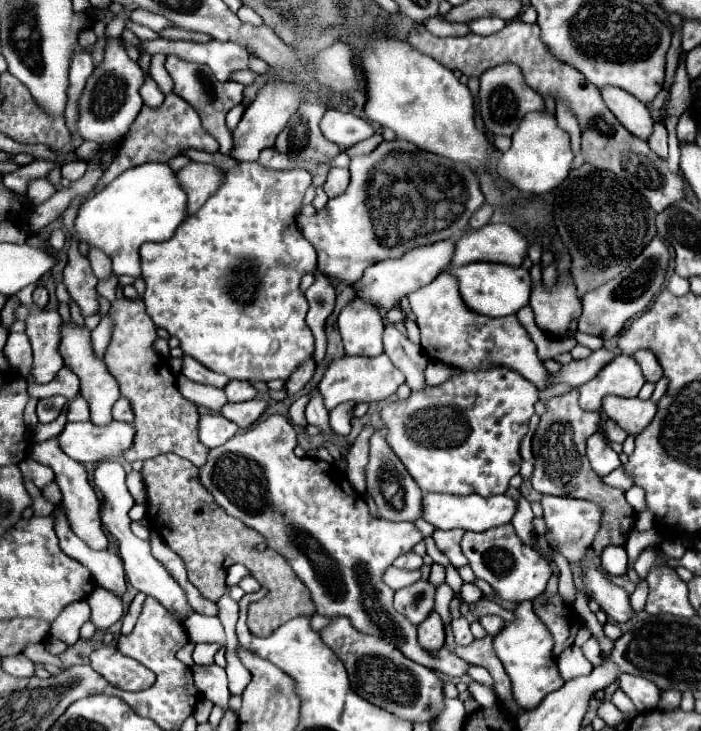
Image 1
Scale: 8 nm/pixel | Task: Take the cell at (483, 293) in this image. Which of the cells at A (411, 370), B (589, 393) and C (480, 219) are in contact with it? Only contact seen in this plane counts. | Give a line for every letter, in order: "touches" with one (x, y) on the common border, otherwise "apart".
A: apart
B: apart
C: apart

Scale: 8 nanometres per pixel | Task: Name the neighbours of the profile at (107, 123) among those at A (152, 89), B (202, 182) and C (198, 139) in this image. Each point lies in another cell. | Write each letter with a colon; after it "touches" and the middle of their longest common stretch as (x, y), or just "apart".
A: touches (139, 91)
B: apart
C: touches (129, 127)

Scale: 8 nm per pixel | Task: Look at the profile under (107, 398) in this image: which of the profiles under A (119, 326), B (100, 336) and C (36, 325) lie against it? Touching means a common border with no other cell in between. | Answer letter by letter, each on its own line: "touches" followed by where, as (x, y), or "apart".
A: touches (113, 376)
B: touches (92, 349)
C: touches (59, 343)

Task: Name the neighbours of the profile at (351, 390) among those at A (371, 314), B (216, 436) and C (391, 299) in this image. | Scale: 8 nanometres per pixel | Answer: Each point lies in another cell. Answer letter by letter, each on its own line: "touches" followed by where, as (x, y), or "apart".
A: touches (364, 355)
B: apart
C: apart

